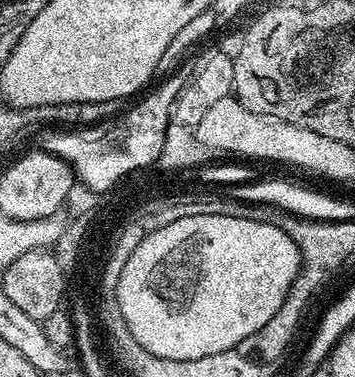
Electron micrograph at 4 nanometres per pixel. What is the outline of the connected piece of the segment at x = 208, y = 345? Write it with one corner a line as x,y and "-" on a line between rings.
190,215
186,219
174,219
174,223
166,223
166,227
158,227
153,233
148,233
134,247
134,255
126,259
126,267
122,267
122,279
118,279
116,288
116,306
120,309
122,319
126,319
126,327
130,327
130,335
150,355
158,355
162,359
192,360
203,359
208,355
216,355
227,349
235,349
248,335
254,335
260,328
274,319
275,313
282,307
291,285
300,271
300,253
294,239
276,225
262,223
254,219
238,219
234,215

